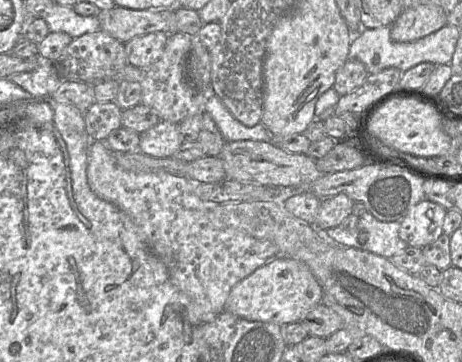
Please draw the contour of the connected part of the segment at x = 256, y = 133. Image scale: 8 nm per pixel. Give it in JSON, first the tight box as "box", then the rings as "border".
{"box":[204,95,271,142],"border":[[[212,95],[204,105],[204,112],[210,114],[226,142],[239,140],[268,141],[271,135],[259,122],[247,127],[239,122],[225,107],[222,101]]]}

